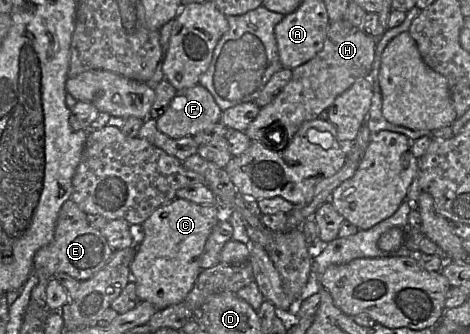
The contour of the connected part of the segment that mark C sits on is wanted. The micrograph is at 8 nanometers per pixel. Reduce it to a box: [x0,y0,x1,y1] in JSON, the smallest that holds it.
[130,198,226,310]

